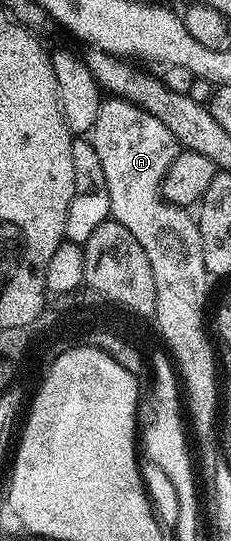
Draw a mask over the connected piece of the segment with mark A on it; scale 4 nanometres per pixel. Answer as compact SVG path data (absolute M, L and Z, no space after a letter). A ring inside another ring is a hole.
M107 97L99 104L97 121L92 125L89 138L93 149L97 149L97 158L101 160L101 169L105 169L105 185L109 185L111 218L116 219L145 249L149 265L153 269L153 281L157 285L157 305L153 322L163 334L166 350L172 360L177 357L177 343L193 343L193 337L209 337L209 331L203 326L203 310L207 307L207 290L212 280L205 265L205 249L201 241L196 216L188 208L179 207L163 196L163 178L179 156L179 140L169 129L165 121L152 115L146 107L129 99Z

